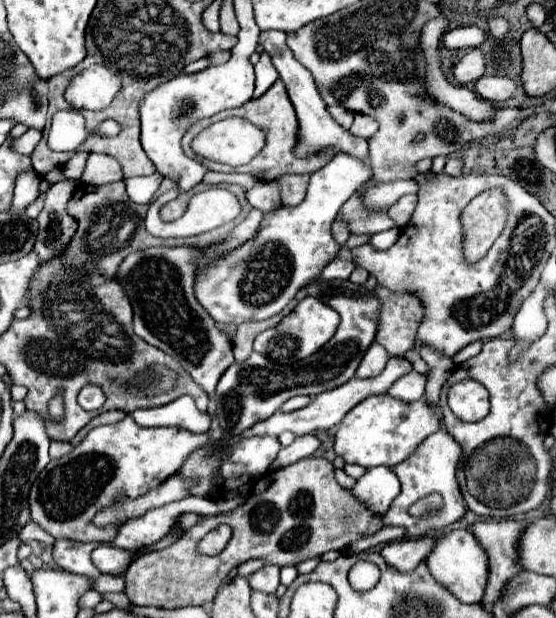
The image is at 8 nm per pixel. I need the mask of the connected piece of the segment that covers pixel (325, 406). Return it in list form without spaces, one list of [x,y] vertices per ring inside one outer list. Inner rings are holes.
[[[389,358],[385,370],[383,370],[379,376],[373,376],[373,378],[351,378],[349,382],[345,382],[343,386],[337,386],[335,390],[327,390],[327,392],[315,396],[315,398],[313,398],[305,408],[301,408],[301,410],[287,412],[287,414],[285,414],[285,412],[275,412],[271,418],[267,418],[267,420],[255,424],[245,436],[263,436],[263,434],[279,436],[279,434],[285,432],[285,430],[293,432],[295,436],[303,436],[303,434],[311,434],[311,432],[329,430],[329,428],[337,426],[337,424],[345,418],[345,414],[347,414],[351,408],[355,408],[361,400],[373,396],[373,394],[385,394],[385,392],[391,388],[391,384],[393,384],[395,380],[399,380],[399,378],[405,376],[405,374],[409,374],[411,370],[413,370],[413,364],[411,364],[411,362]]]

